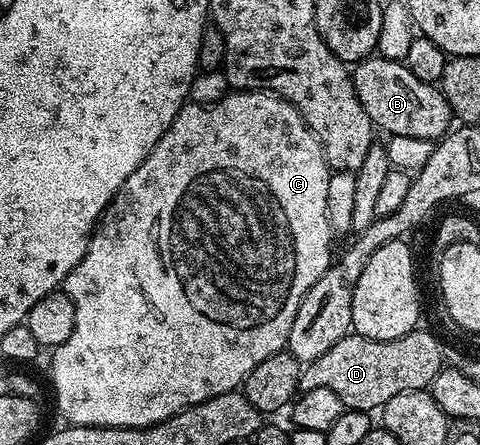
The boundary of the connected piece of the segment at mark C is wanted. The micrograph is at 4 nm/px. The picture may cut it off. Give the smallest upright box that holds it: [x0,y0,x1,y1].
[50,89,332,427]

